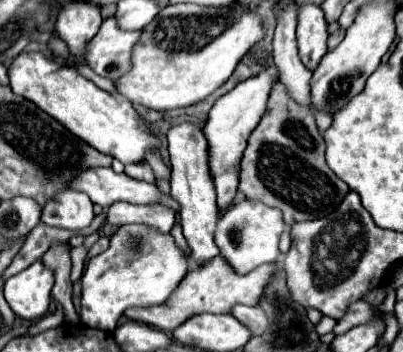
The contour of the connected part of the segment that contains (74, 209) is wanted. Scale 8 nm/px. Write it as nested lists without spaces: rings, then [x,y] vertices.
[[[70,188],[60,190],[42,210],[42,222],[48,226],[58,226],[66,230],[86,228],[94,218],[92,202],[82,192]]]

